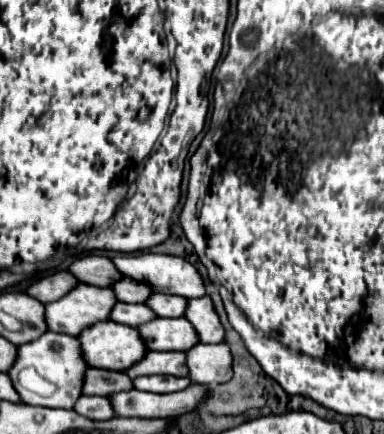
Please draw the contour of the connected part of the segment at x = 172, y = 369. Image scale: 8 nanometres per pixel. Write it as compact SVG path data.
M148 351L146 357L140 363L136 363L136 367L132 367L128 371L128 375L132 375L132 379L136 379L138 375L176 375L176 377L188 377L186 353L182 353L182 351L168 351L168 353Z

